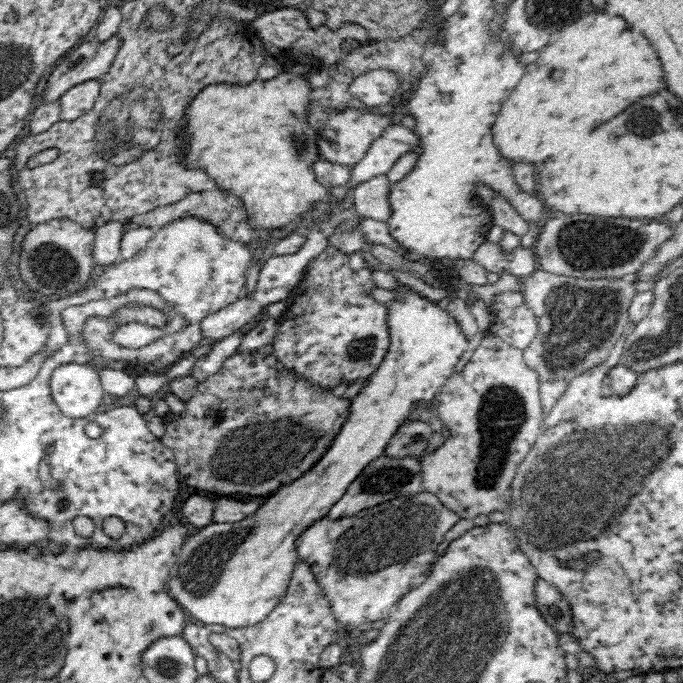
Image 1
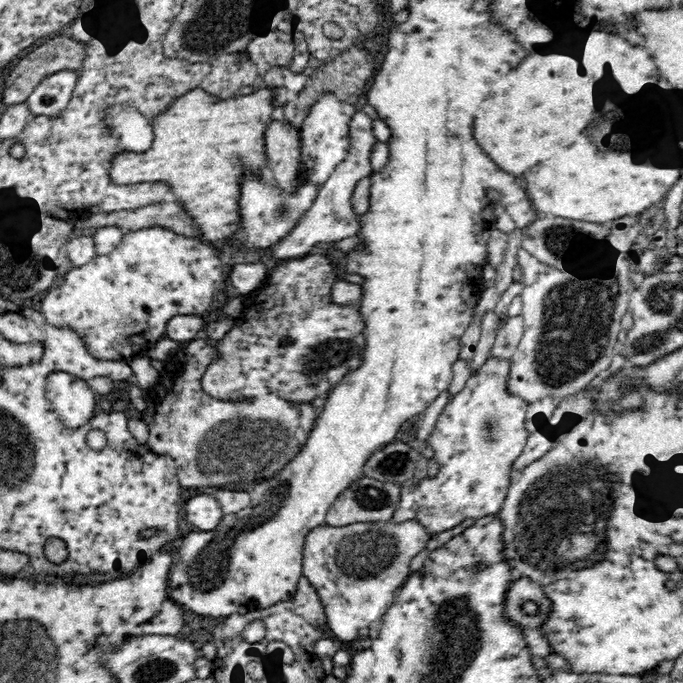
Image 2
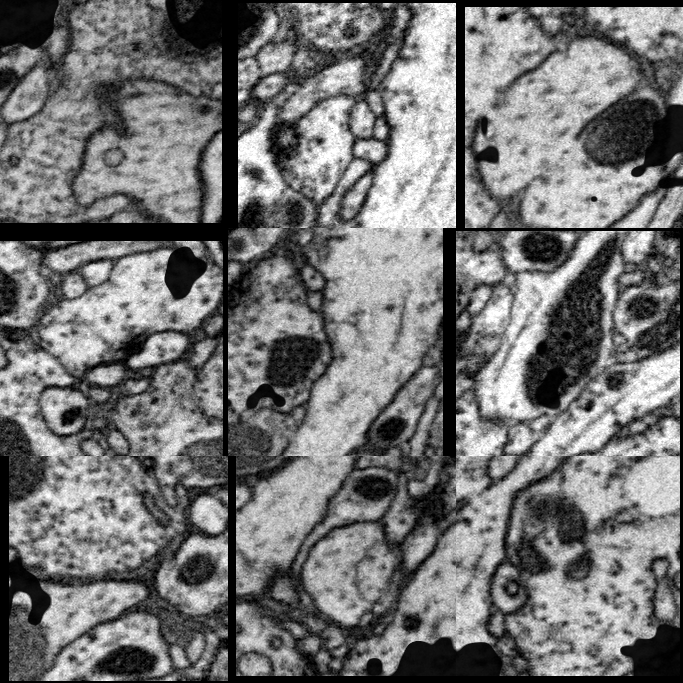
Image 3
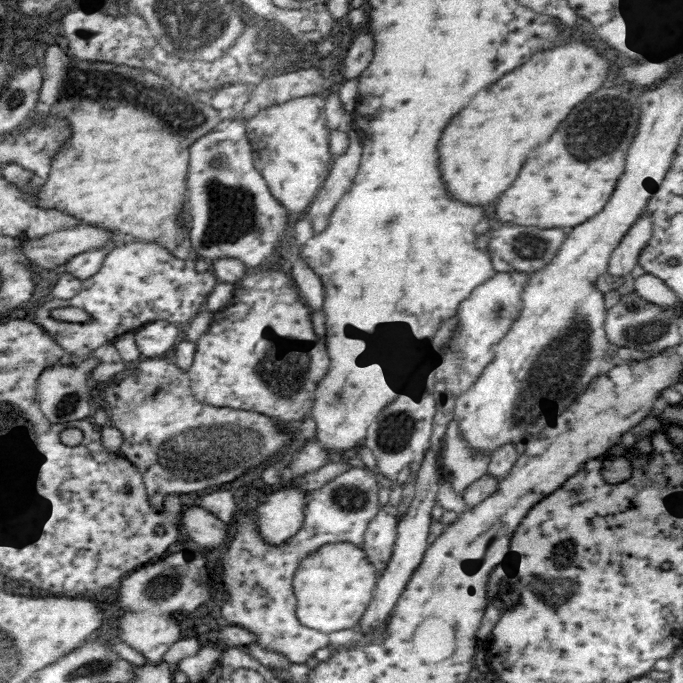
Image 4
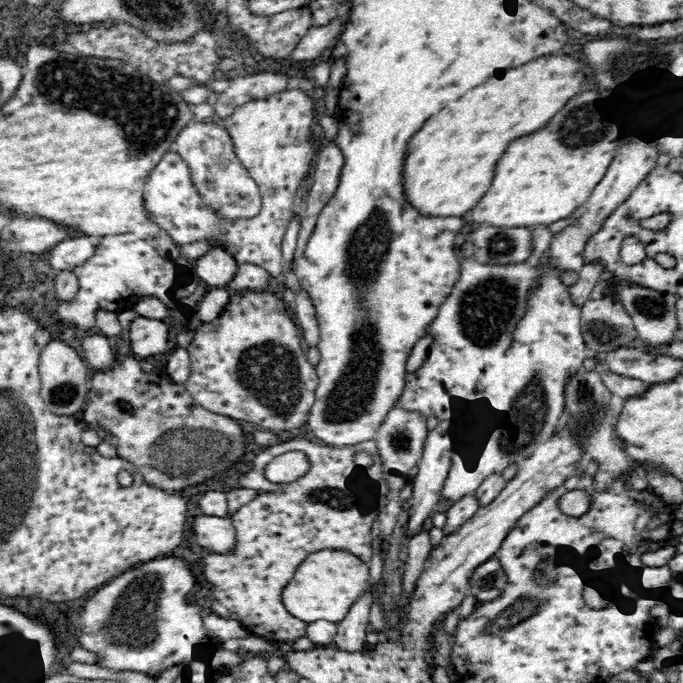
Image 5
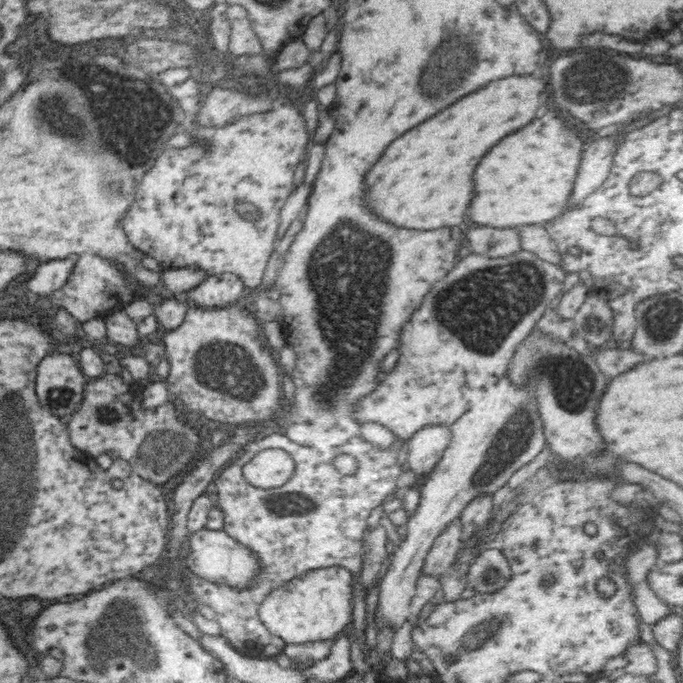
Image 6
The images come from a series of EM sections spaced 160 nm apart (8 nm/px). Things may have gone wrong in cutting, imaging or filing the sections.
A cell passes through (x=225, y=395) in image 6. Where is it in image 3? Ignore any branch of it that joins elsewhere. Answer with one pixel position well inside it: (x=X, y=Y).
(x=266, y=350)

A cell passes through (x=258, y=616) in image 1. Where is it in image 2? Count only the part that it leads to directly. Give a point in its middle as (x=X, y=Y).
(x=429, y=238)

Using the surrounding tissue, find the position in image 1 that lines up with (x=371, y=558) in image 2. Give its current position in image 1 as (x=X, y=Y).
(x=374, y=551)

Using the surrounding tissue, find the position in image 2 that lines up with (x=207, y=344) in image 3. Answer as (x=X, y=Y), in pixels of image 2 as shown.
(x=201, y=332)

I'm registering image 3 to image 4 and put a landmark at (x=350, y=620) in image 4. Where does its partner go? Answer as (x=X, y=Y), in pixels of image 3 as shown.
(x=358, y=613)

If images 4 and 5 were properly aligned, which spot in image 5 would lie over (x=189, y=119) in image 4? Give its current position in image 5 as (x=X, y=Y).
(x=185, y=114)

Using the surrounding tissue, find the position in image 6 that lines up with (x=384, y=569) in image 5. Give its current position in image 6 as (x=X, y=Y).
(x=381, y=574)

